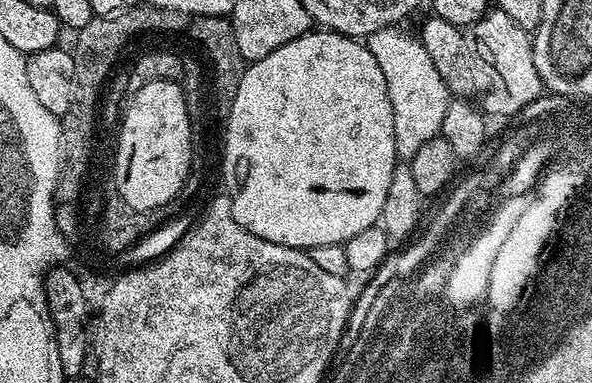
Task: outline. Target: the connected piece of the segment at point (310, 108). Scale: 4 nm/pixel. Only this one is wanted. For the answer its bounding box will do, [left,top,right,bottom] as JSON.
[223,28,397,252]

